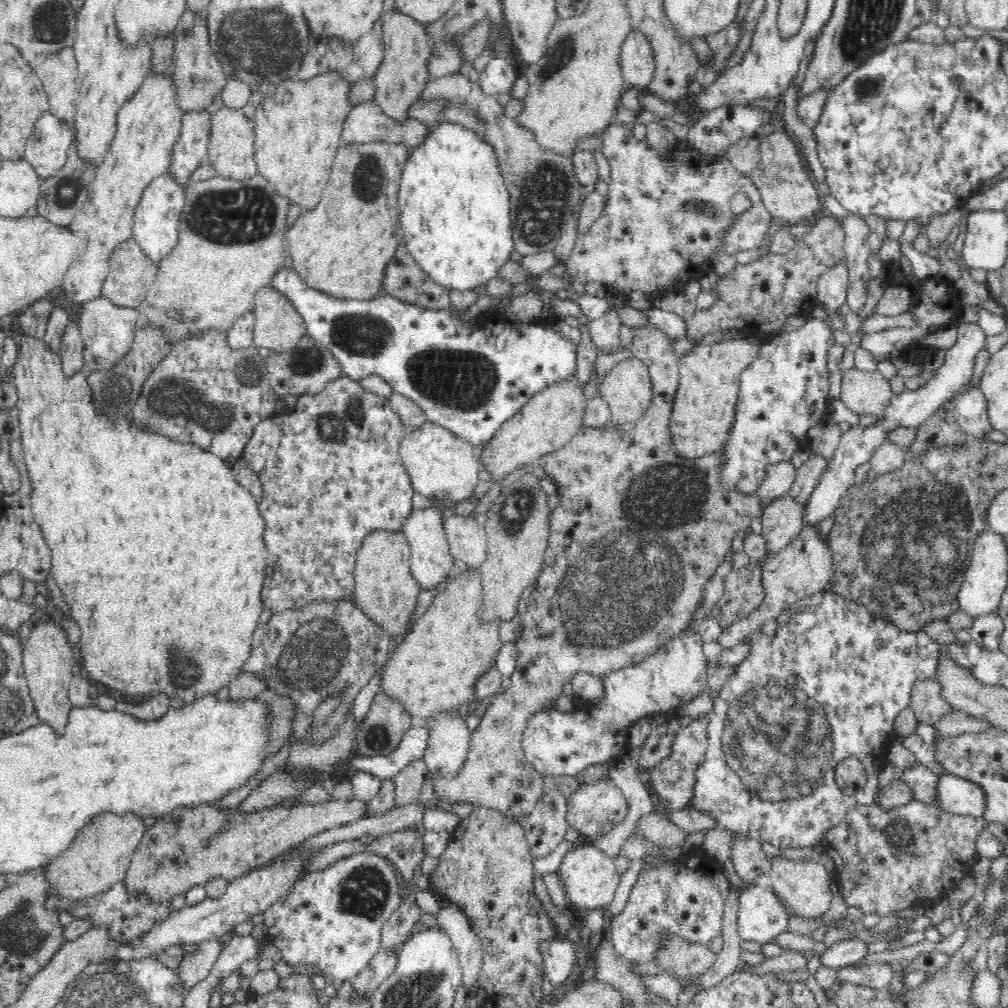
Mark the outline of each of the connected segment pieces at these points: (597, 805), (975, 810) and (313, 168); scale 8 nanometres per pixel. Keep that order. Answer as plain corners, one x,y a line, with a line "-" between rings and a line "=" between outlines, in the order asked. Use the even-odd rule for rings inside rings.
604,779
594,784
580,784
576,792
567,800
566,820
569,826
581,835
596,838
610,832
628,816
628,801
622,791
610,780
=
944,773
937,778
933,800
948,814
980,817
984,810
983,792
975,784
=
340,69
320,73
310,80
296,78
290,80
286,88
276,86
276,94
266,98
255,114
253,125
255,130
255,162
257,172
264,174
268,180
276,182
276,188
290,196
290,200
308,208
314,206
328,184
332,164
338,152
340,142
343,142
342,128
350,110
354,110
354,102
350,100
350,83

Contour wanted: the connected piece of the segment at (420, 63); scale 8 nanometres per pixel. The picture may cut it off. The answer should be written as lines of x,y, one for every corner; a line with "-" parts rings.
392,7
382,13
382,40
384,41
384,60
374,76
375,88
373,102
394,119
405,119
412,101
420,98
419,92
430,78
425,68
429,58
428,36
423,24
414,17

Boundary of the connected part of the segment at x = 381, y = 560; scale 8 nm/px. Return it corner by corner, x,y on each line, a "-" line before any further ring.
386,527
368,531
356,551
354,601
368,617
376,619
390,636
403,631
407,616
414,611
420,592
410,574
410,556
410,545
403,529

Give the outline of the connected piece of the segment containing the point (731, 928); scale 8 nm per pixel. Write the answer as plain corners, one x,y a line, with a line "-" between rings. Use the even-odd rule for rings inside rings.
743,880
742,884
738,887
733,887
730,890
730,895
724,904
724,914
722,920
721,933
723,939
722,949
717,953
716,962
712,967
704,974
698,976
682,976
678,982
680,983
681,991
684,990
684,986
698,978
700,980
700,992
708,990
717,986
728,975
734,973
734,971
740,968
740,952
741,952
741,938
738,934
738,901
741,893
745,889
752,889
756,887
756,880

